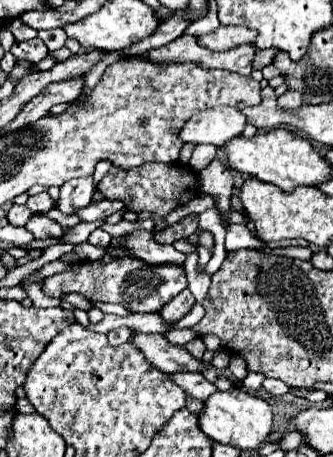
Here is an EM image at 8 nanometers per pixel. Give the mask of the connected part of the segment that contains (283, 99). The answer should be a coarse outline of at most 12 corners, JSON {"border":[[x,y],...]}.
{"border":[[288,90],[278,98],[280,108],[298,108],[304,104],[300,92]]}

